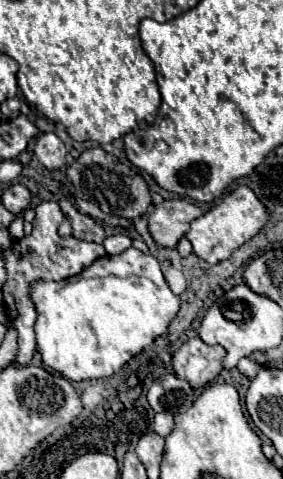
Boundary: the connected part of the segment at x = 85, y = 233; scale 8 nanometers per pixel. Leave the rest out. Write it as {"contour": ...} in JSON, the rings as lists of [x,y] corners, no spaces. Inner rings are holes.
{"contour":[[[60,198],[58,204],[60,204],[64,216],[70,218],[70,222],[72,222],[72,234],[74,234],[76,238],[80,238],[80,240],[90,240],[90,242],[96,242],[96,244],[102,244],[102,242],[104,242],[106,232],[104,232],[104,228],[102,228],[96,220],[92,220],[90,216],[82,216],[82,214],[74,208],[74,204],[72,204],[70,200],[66,200],[66,198]]]}

